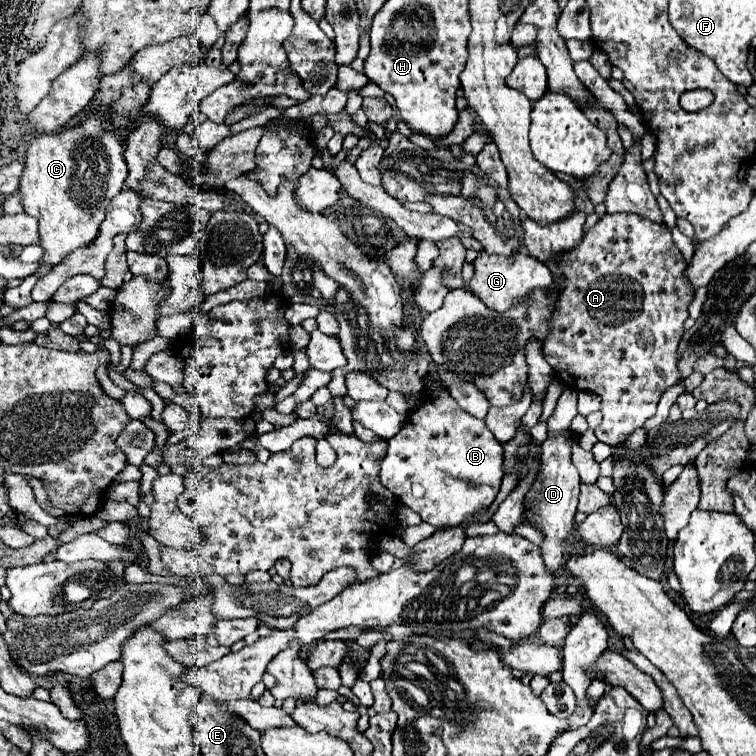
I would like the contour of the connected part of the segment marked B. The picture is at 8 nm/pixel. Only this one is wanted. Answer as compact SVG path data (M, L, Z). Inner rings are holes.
M426 376L424 380L424 400L414 408L406 420L406 426L388 440L390 450L388 456L382 460L380 468L380 484L388 488L404 506L412 508L420 518L436 528L444 526L458 526L478 514L484 508L490 508L490 504L496 500L496 494L500 490L502 482L502 444L494 438L494 434L486 428L484 420L476 420L474 416L468 416L452 396L442 390L430 390L428 382L432 378ZM418 486L424 490L422 496L418 496Z

